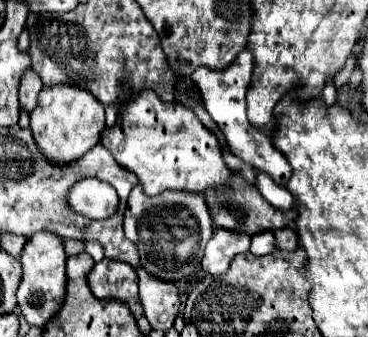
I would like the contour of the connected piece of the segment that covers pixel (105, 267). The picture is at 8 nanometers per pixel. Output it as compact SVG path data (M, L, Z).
M102 259L88 273L88 285L96 297L118 299L130 307L136 319L142 317L142 305L138 299L138 275L130 265Z

